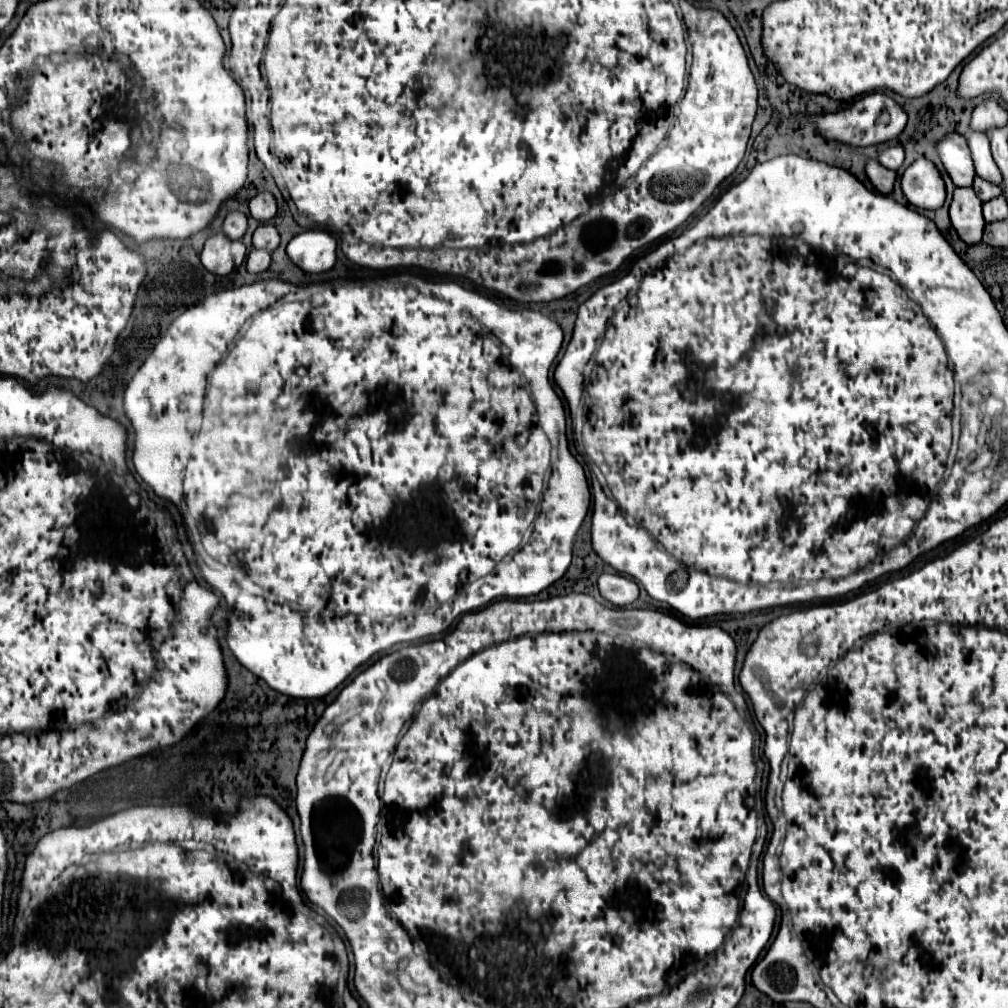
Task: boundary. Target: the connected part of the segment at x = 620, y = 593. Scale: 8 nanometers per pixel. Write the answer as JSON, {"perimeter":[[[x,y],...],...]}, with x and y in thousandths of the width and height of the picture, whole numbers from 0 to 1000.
{"perimeter":[[[597,568],[593,574],[593,584],[601,596],[615,602],[629,598],[635,588],[633,580],[627,574],[613,568]]]}

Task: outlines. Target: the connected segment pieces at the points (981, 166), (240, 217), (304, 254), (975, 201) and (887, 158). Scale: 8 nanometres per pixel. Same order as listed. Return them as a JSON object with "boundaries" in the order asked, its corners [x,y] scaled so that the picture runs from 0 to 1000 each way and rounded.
{"boundaries":[[[[960,132],[960,144],[962,144],[962,150],[964,150],[964,158],[966,158],[966,166],[968,166],[968,174],[990,184],[990,186],[996,186],[996,180],[994,180],[994,172],[992,168],[988,166],[986,158],[984,158],[984,152],[982,152],[982,140],[980,140],[980,134],[978,132]]],[[[232,209],[232,211],[226,211],[224,213],[222,223],[220,223],[220,229],[222,229],[224,235],[228,235],[228,239],[238,239],[242,235],[242,231],[244,231],[244,225],[246,225],[244,213]]],[[[306,227],[294,233],[284,251],[292,263],[306,271],[321,271],[333,261],[333,239],[317,227]]],[[[948,186],[942,203],[942,217],[956,241],[968,243],[974,239],[978,219],[974,215],[974,199],[968,195],[966,188]]],[[[893,144],[881,146],[879,150],[875,150],[875,152],[873,152],[871,162],[873,162],[873,164],[877,164],[879,168],[887,168],[887,170],[891,170],[891,168],[893,168],[893,164],[897,162],[897,148],[895,148]]]]}

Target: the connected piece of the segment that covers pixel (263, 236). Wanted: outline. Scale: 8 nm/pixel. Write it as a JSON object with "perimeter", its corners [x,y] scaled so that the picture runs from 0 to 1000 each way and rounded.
{"perimeter":[[[258,223],[252,229],[252,245],[272,249],[272,247],[276,247],[276,243],[278,243],[278,233],[272,223]]]}

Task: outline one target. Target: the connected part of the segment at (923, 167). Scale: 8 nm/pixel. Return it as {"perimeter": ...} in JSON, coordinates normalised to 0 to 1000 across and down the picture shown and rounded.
{"perimeter":[[[911,158],[897,170],[895,189],[899,197],[913,207],[933,207],[938,197],[937,178],[921,158]]]}

